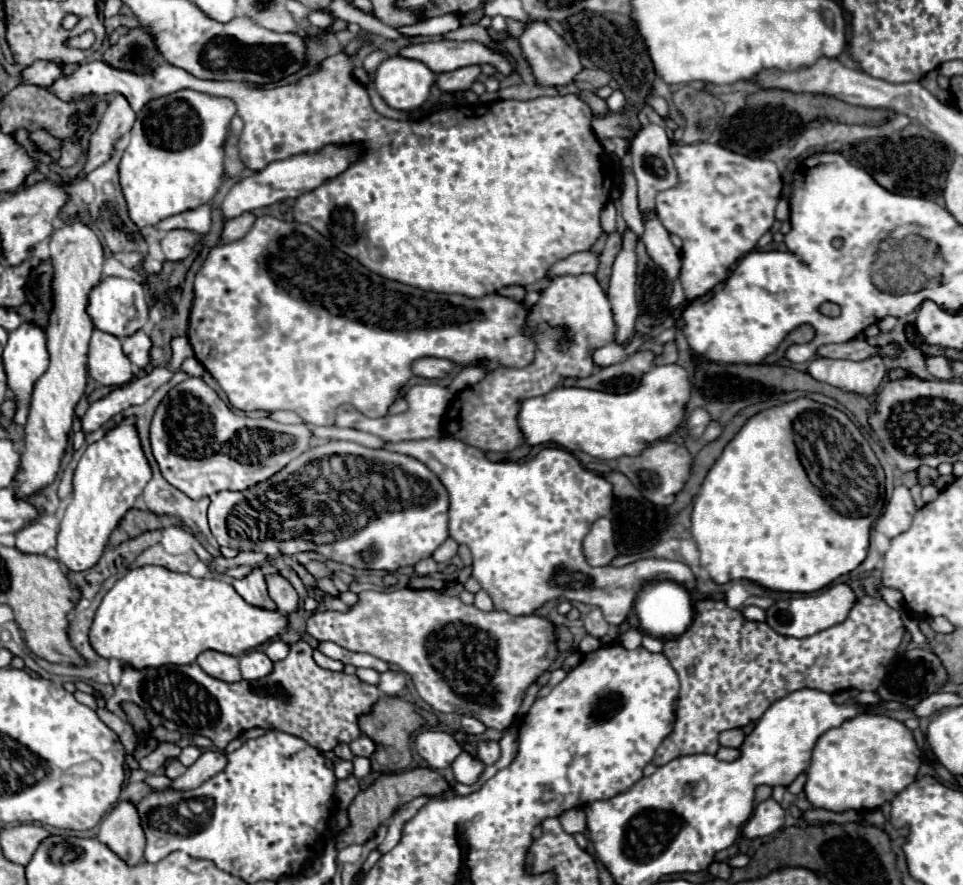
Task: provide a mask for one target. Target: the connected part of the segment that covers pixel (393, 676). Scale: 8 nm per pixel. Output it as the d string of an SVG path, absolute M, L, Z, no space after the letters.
M388 670L384 674L380 674L380 682L378 682L378 688L380 692L388 694L388 696L398 696L406 686L406 676L402 672L396 672L396 670Z

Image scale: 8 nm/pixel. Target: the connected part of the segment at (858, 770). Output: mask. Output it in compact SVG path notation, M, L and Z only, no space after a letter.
M860 712L854 718L846 720L842 726L828 730L822 734L814 746L812 762L806 770L808 780L804 786L804 794L814 808L826 808L832 812L844 810L876 810L886 802L892 802L896 794L900 794L906 786L916 780L918 768L922 764L920 748L916 746L914 734L902 722L874 712Z

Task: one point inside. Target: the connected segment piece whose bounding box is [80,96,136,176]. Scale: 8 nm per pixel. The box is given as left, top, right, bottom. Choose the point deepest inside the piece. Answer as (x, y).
(118, 119)

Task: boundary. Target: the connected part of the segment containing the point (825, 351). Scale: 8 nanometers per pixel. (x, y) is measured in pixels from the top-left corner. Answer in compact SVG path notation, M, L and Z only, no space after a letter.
M850 340L842 344L824 344L818 348L818 354L824 358L844 358L844 360L866 360L874 354L886 354L886 356L896 356L898 348L896 346L884 346L884 348L874 348L864 340Z

